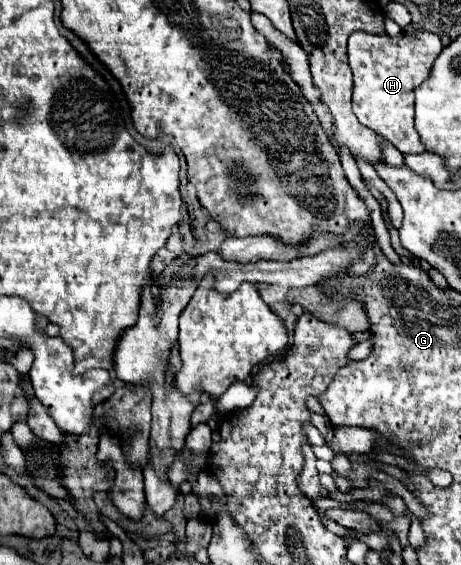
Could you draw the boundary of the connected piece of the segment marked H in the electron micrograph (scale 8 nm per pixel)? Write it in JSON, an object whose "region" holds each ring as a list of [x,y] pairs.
{"region":[[[357,30],[349,36],[349,66],[353,70],[353,112],[359,122],[373,132],[381,134],[389,142],[393,142],[403,154],[421,154],[425,152],[425,144],[421,142],[415,126],[413,126],[413,90],[429,78],[435,58],[441,54],[441,40],[437,34],[429,30],[413,30],[401,32],[391,38],[387,34],[369,34]]]}

